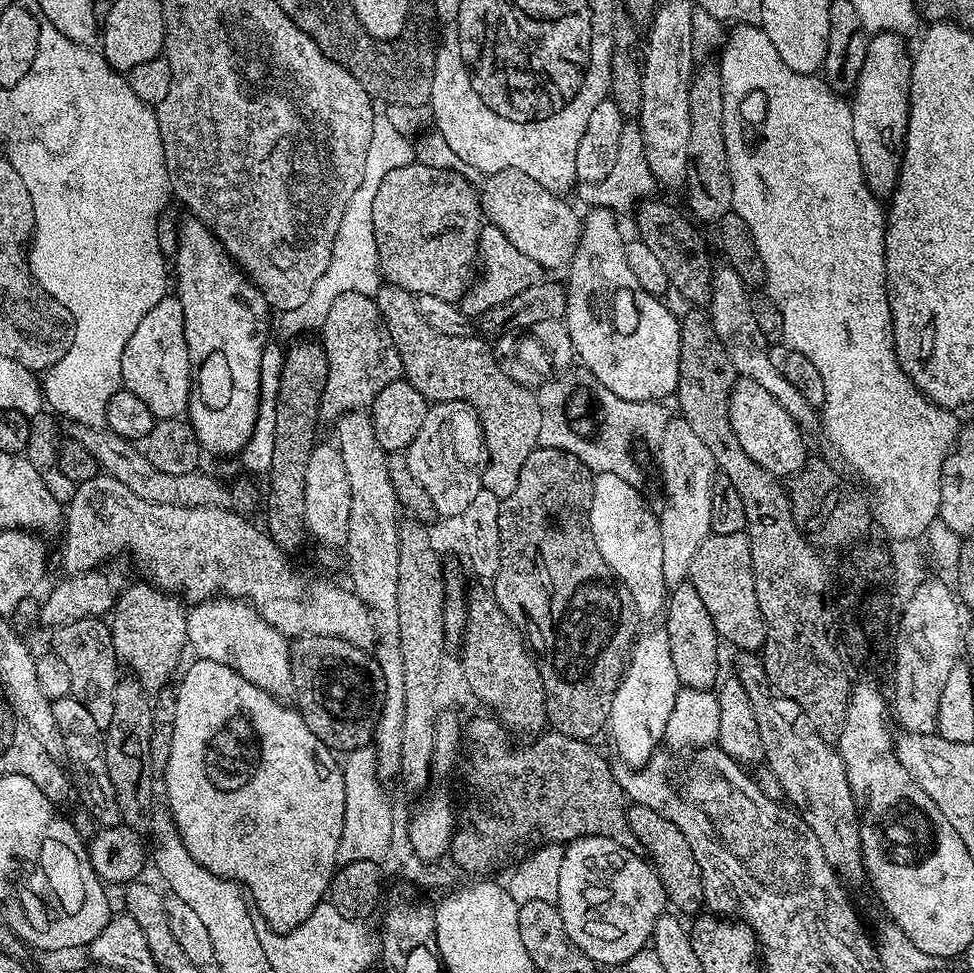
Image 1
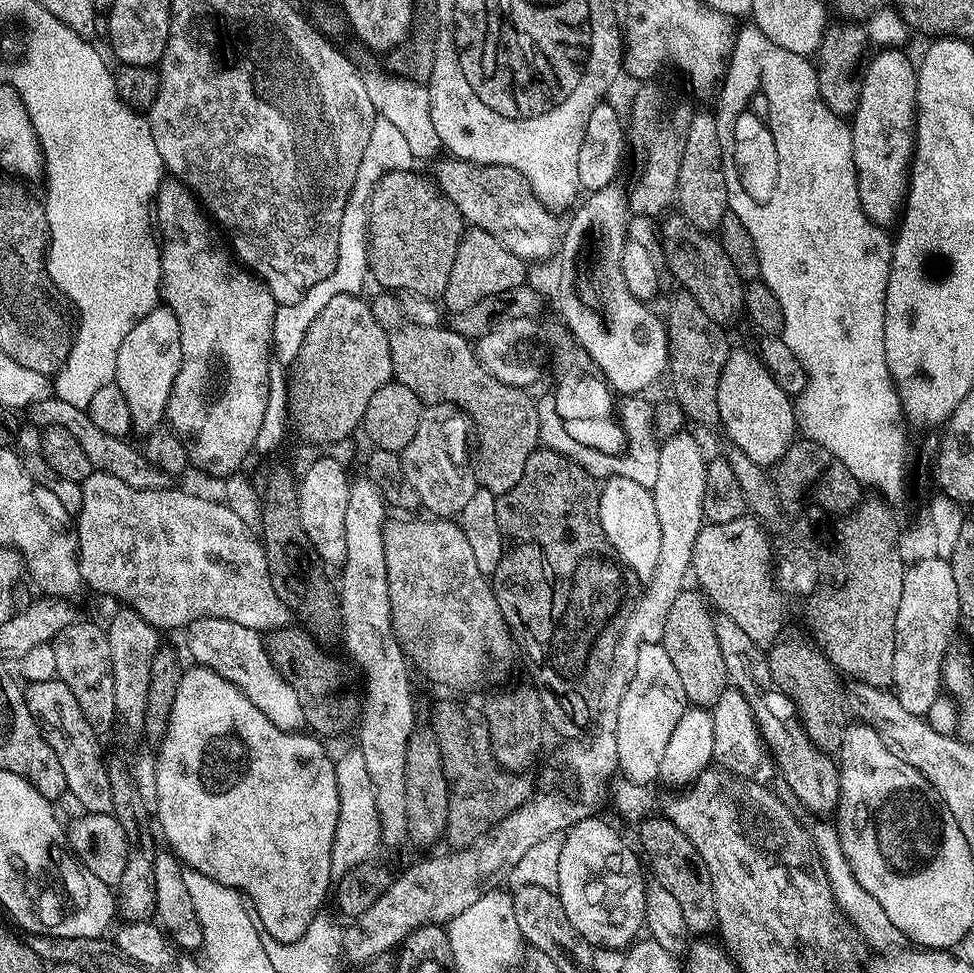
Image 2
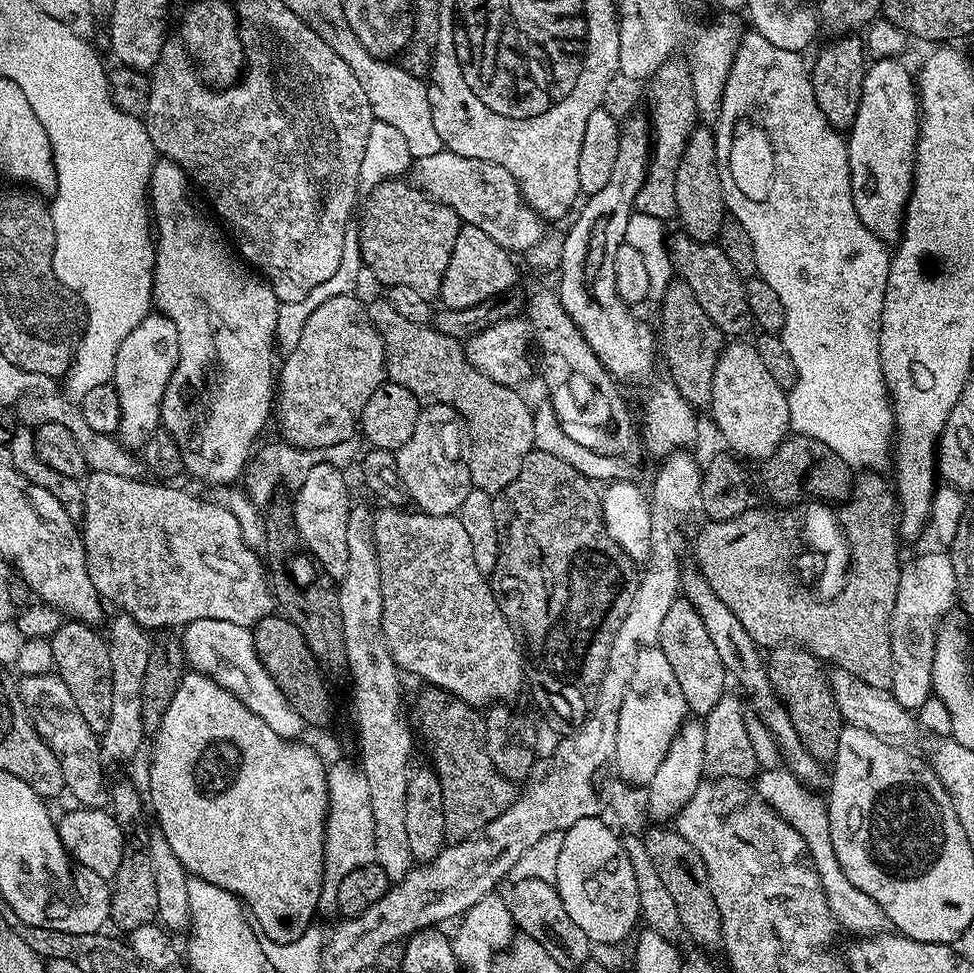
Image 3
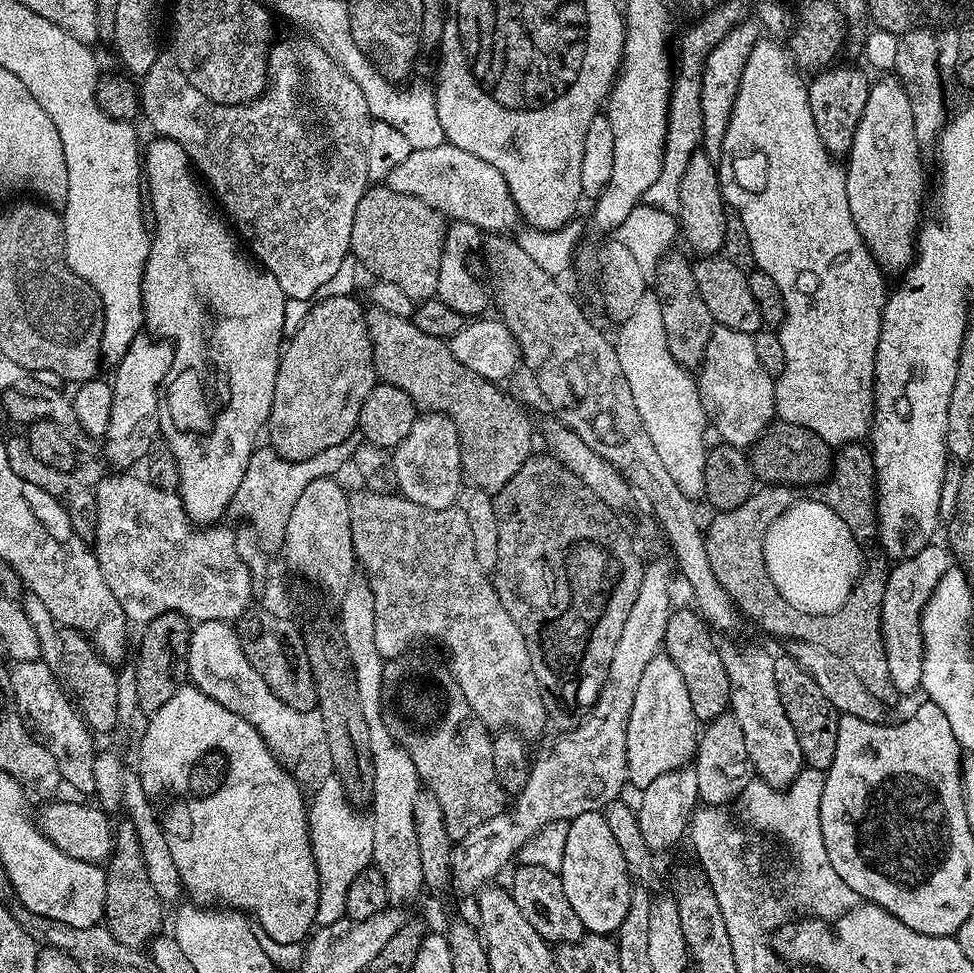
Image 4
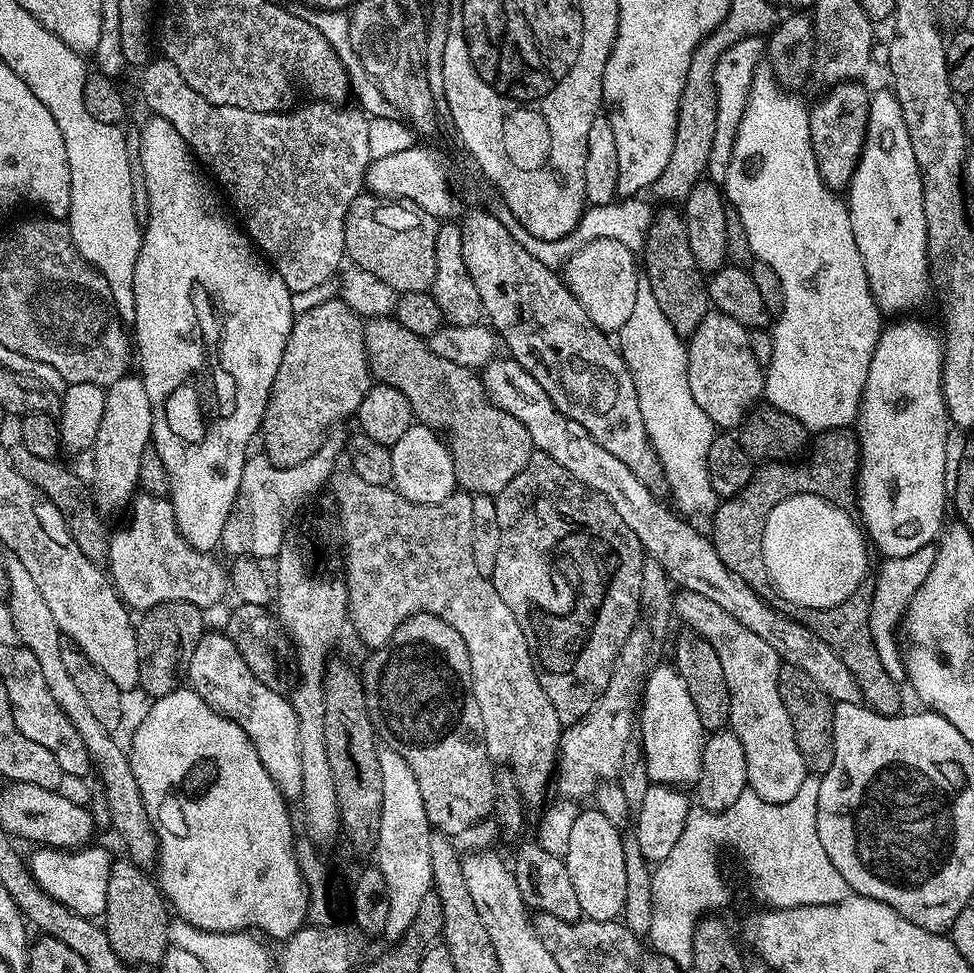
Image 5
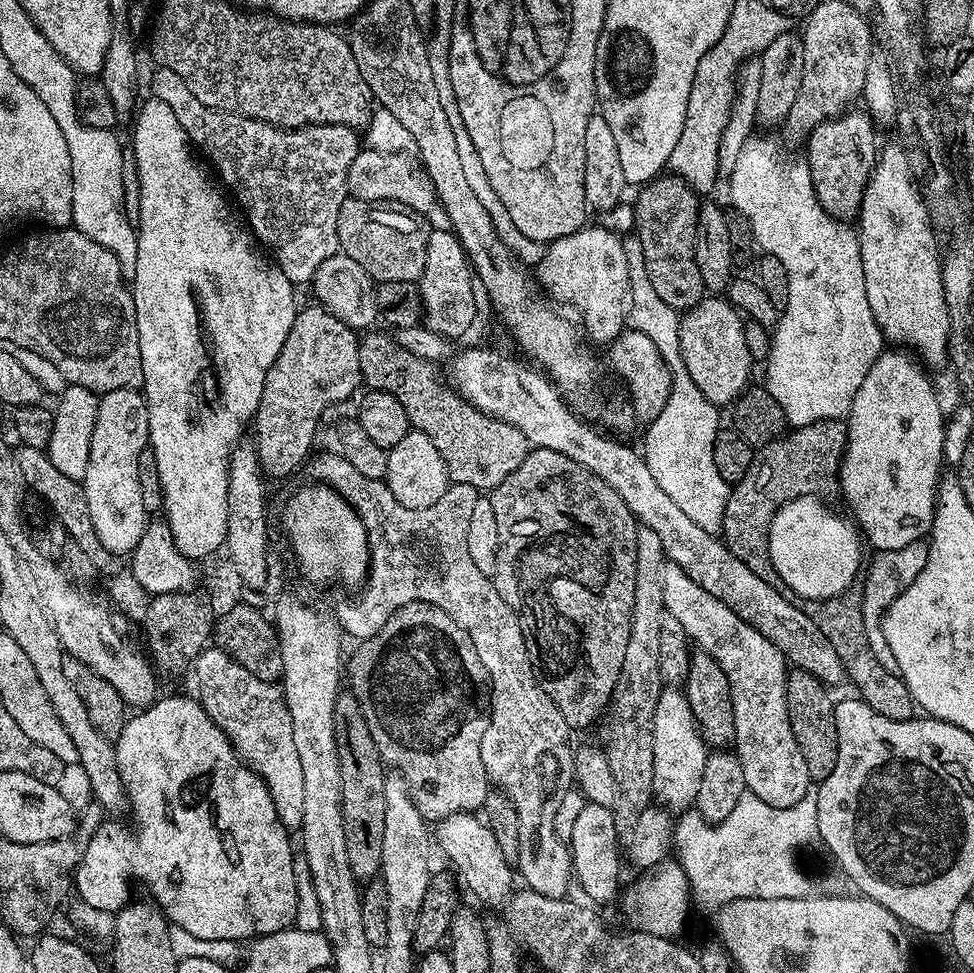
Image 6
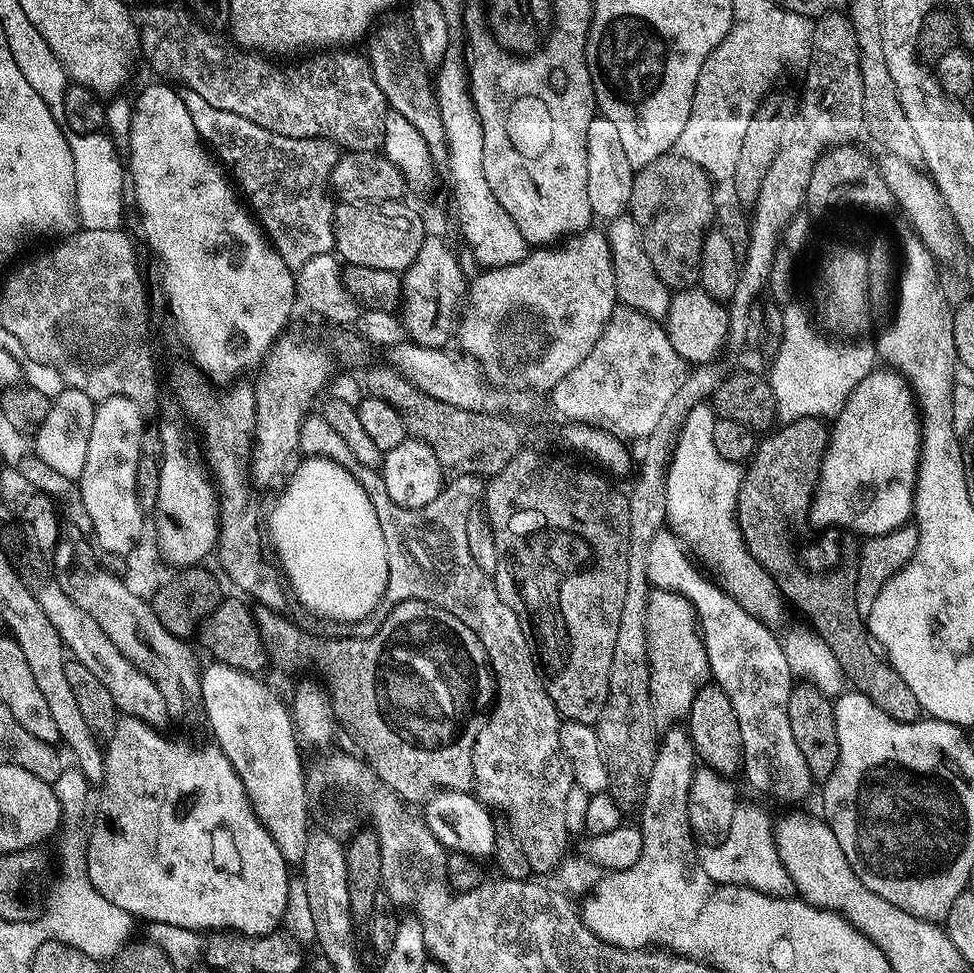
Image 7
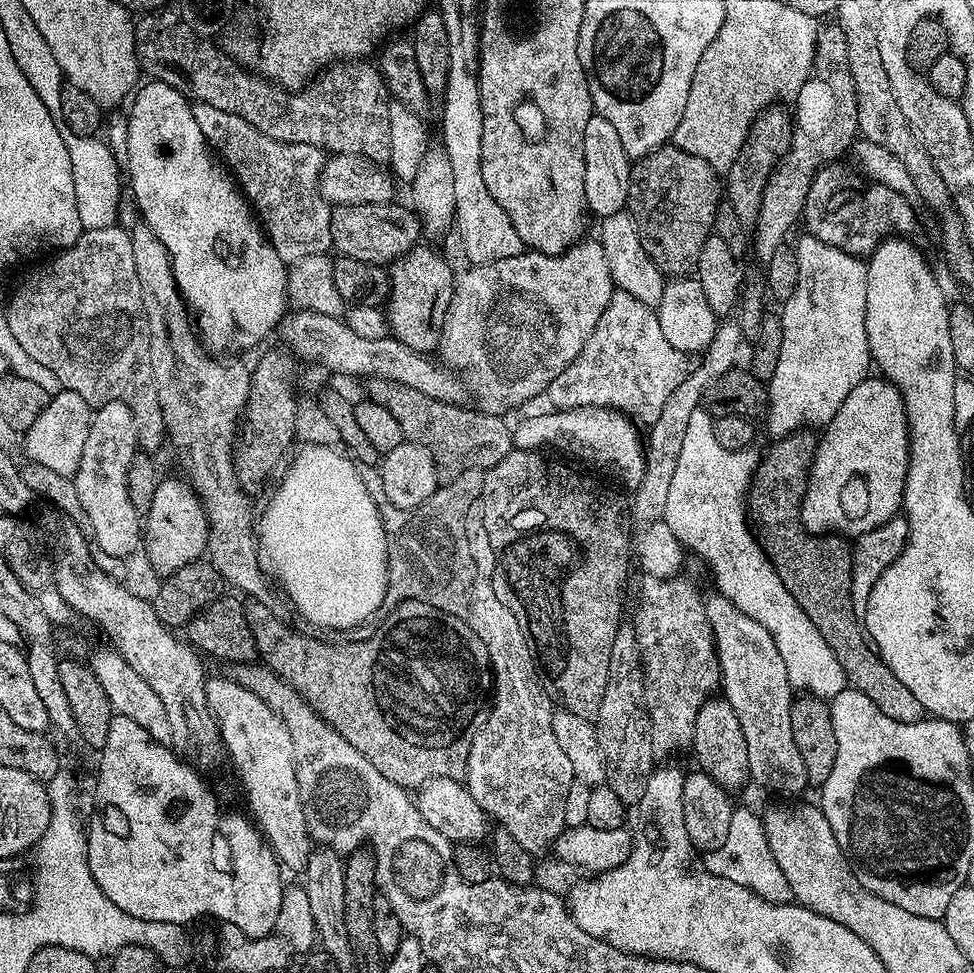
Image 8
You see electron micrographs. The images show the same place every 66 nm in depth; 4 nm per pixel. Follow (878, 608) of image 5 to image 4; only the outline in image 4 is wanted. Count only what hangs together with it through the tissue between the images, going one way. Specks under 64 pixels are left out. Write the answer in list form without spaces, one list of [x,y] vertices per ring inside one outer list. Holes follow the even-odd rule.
[[[927,544],[922,550],[918,550],[918,554],[893,563],[886,582],[886,594],[882,594],[880,625],[886,646],[886,663],[890,669],[890,678],[900,694],[921,691],[924,639],[920,615],[924,612],[930,594],[934,594],[942,574],[946,574],[950,566],[949,549],[941,544]]]

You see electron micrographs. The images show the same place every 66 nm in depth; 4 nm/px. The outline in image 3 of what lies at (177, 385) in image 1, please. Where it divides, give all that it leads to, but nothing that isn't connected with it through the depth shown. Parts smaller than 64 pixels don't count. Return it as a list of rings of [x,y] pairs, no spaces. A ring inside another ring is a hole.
[[[150,314],[138,322],[138,326],[126,334],[122,346],[118,346],[118,358],[114,362],[110,383],[116,387],[118,406],[122,406],[118,439],[125,448],[143,450],[150,434],[161,427],[162,398],[179,357],[178,330],[174,330],[174,322],[170,322],[170,318],[159,314]]]

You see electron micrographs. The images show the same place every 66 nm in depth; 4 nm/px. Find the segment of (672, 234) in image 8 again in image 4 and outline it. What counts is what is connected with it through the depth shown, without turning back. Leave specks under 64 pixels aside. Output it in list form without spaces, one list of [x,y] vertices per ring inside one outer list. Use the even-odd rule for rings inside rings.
[[[676,250],[669,251],[660,259],[660,269],[654,277],[654,291],[662,306],[662,327],[666,330],[666,346],[670,346],[670,354],[682,367],[696,370],[704,362],[706,342],[710,342],[714,321],[699,293],[692,267],[690,260],[679,256]]]

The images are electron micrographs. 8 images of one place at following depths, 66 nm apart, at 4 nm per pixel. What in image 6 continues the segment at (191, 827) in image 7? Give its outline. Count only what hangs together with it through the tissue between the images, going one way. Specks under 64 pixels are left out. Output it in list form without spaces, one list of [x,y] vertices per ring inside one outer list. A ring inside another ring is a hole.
[[[157,699],[149,708],[125,719],[122,734],[114,743],[118,774],[122,774],[136,832],[127,832],[116,821],[119,819],[105,819],[75,870],[74,888],[80,891],[79,899],[115,914],[129,903],[128,879],[133,876],[148,887],[147,895],[164,913],[169,925],[182,926],[194,938],[248,942],[293,927],[298,890],[294,886],[294,849],[288,841],[289,829],[278,818],[262,778],[241,760],[228,735],[208,717],[199,699]]]

